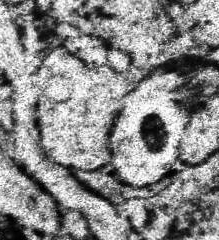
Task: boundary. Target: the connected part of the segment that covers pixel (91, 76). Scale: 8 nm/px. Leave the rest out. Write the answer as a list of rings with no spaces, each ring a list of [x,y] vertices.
[[[59,46],[53,48],[35,72],[35,88],[39,94],[37,132],[45,154],[61,168],[81,174],[93,172],[111,162],[109,136],[115,116],[121,110],[121,100],[129,92],[123,76],[103,70],[83,70],[67,60],[69,52]]]

